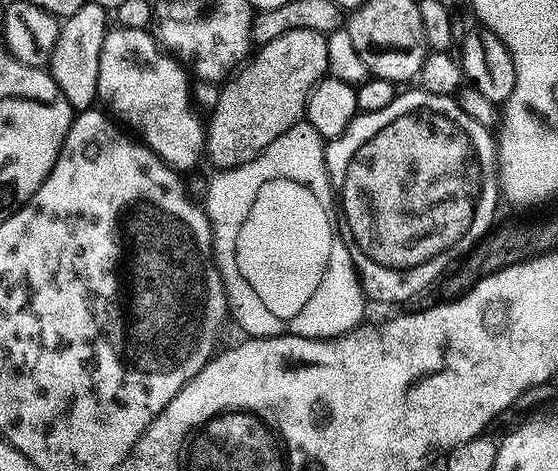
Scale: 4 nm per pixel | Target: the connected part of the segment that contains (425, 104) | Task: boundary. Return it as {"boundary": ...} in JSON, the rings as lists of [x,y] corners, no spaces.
{"boundary":[[[420,86],[413,87],[412,92],[400,91],[394,98],[393,102],[389,102],[389,106],[383,107],[382,110],[373,110],[372,112],[359,112],[353,122],[349,122],[349,126],[345,126],[345,130],[341,130],[341,134],[337,134],[337,138],[326,141],[323,146],[325,154],[325,170],[327,177],[331,183],[332,189],[342,190],[345,186],[345,173],[349,171],[349,162],[353,162],[353,154],[357,154],[357,150],[361,150],[361,146],[365,146],[365,142],[369,142],[369,138],[373,138],[373,134],[377,134],[377,130],[385,130],[385,126],[389,126],[389,122],[397,122],[397,118],[401,118],[410,112],[426,110],[436,112],[445,118],[449,118],[449,122],[453,122],[461,131],[483,132],[485,125],[471,118],[469,114],[465,114],[464,110],[455,102],[452,95],[431,94]]]}

